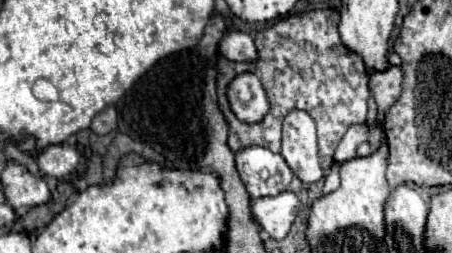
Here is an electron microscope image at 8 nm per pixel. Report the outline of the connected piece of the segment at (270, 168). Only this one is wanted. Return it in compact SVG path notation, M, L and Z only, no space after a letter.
M247 146L235 152L235 166L251 200L277 196L287 190L293 170L281 154L263 146Z

